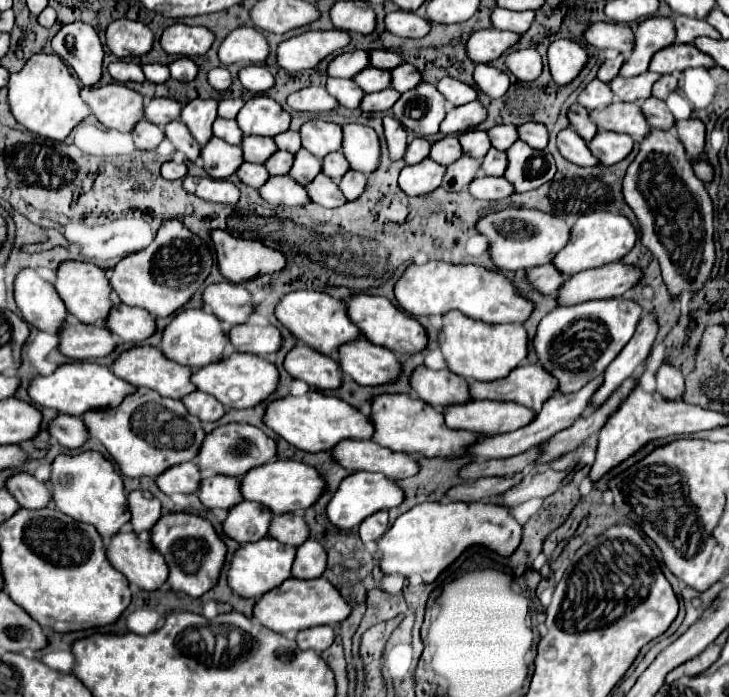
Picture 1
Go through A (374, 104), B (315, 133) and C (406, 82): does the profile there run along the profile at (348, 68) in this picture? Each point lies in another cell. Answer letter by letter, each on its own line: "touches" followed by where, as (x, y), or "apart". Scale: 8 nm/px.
A: apart
B: apart
C: apart

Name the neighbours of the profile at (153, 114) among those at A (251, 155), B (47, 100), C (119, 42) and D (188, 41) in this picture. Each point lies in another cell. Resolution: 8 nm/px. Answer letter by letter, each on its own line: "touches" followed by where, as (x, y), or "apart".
A: apart
B: apart
C: apart
D: apart

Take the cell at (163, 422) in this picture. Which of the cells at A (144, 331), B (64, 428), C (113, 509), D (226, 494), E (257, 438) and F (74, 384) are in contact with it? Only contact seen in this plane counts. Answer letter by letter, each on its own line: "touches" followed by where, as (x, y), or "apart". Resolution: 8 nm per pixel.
A: apart
B: touches (85, 425)
C: touches (118, 469)
D: apart
E: touches (200, 445)
F: touches (110, 407)

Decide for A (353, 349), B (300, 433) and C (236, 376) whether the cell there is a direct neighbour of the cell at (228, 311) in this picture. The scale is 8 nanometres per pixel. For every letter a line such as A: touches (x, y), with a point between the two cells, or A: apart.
A: apart
B: apart
C: apart

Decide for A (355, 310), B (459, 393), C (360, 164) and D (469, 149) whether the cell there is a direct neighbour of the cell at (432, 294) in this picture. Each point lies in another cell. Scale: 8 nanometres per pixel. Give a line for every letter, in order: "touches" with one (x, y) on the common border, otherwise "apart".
A: touches (401, 307)
B: apart
C: apart
D: apart

